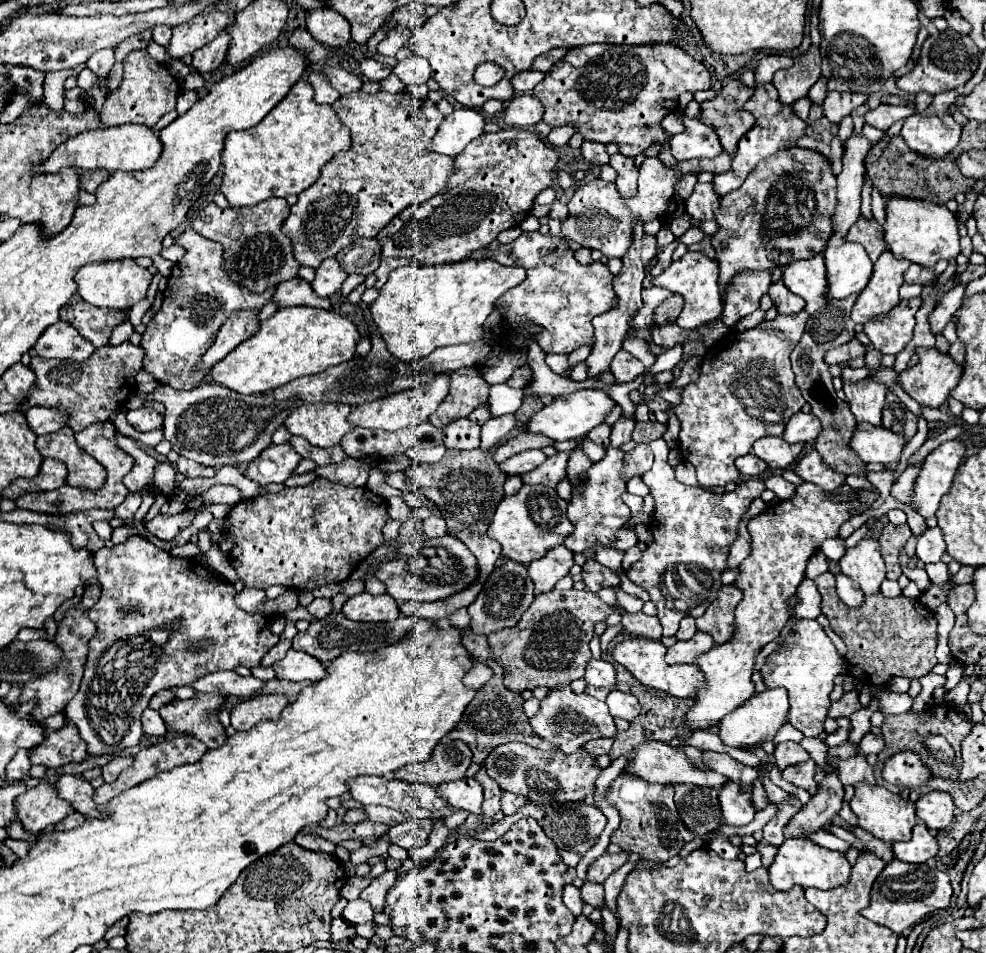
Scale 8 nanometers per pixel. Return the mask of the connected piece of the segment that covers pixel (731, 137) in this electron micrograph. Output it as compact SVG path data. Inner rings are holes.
M738 80L728 82L714 100L702 104L702 122L712 126L720 138L722 148L736 152L738 140L754 126L754 116L742 106L752 96L752 88Z

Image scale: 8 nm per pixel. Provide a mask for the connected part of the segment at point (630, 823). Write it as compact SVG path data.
M622 772L608 788L606 800L620 812L620 826L612 832L610 842L618 844L626 852L636 852L642 858L662 860L672 858L680 846L690 842L694 836L684 828L684 822L678 820L678 828L674 830L674 786L672 784L650 784L632 776L630 772Z

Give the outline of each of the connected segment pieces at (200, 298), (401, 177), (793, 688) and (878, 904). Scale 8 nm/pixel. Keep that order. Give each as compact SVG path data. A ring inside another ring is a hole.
M192 228L184 230L176 238L176 244L184 246L186 254L180 262L174 264L168 286L164 290L164 304L160 312L148 322L140 346L146 350L146 372L150 372L160 384L168 384L176 390L190 390L204 380L202 374L192 374L194 364L212 346L226 318L240 310L260 310L272 298L274 288L270 292L254 294L234 284L224 270L220 244L202 238Z
M362 90L352 92L352 96L340 96L332 108L336 110L342 124L346 124L352 132L352 148L348 152L336 154L324 168L320 178L306 188L298 202L292 206L290 216L284 222L284 230L294 246L294 258L302 266L318 268L324 258L336 256L342 248L352 244L358 238L374 238L400 210L412 204L420 204L442 192L448 184L448 176L452 176L454 158L440 156L436 152L428 152L428 144L436 134L436 128L442 122L442 114L434 102L420 100L410 92L390 94L378 90L376 94L366 94ZM292 222L302 222L298 230L292 230Z
M802 620L796 632L784 642L784 648L772 652L762 666L762 678L768 688L786 688L790 698L790 722L804 736L818 738L824 734L824 720L830 708L830 692L834 688L834 678L848 670L848 662L838 654L824 628L816 620Z
M892 860L880 872L870 894L870 906L862 914L882 926L888 926L896 934L902 934L904 928L916 924L924 914L946 908L952 898L952 886L946 872L930 868L928 864L908 864Z

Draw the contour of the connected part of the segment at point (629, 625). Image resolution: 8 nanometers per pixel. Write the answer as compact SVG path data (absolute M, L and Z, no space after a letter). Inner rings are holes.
M642 612L638 614L624 614L622 616L624 636L626 638L650 638L650 640L662 640L662 628L658 622L658 616L646 616Z

